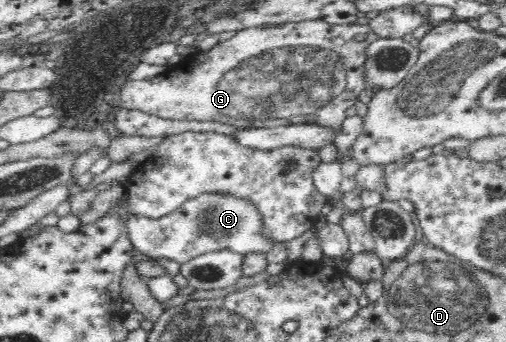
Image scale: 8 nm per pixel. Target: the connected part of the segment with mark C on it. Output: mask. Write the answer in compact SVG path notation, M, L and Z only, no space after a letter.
M203 194L186 201L170 216L159 219L129 215L126 223L132 246L140 254L153 260L168 259L184 264L204 253L228 249L242 256L250 253L270 253L280 242L264 236L264 222L258 208L248 200L234 198L230 194Z

